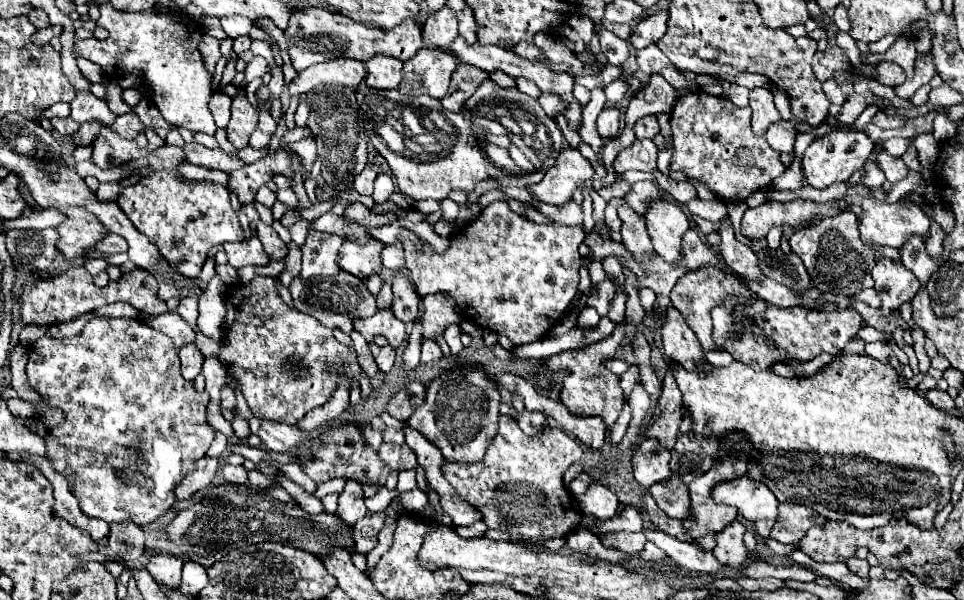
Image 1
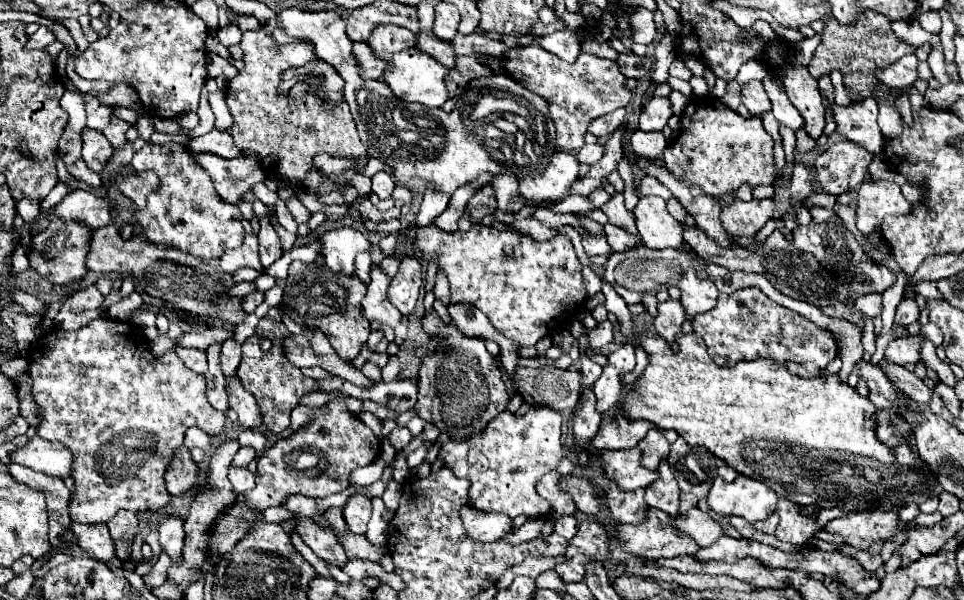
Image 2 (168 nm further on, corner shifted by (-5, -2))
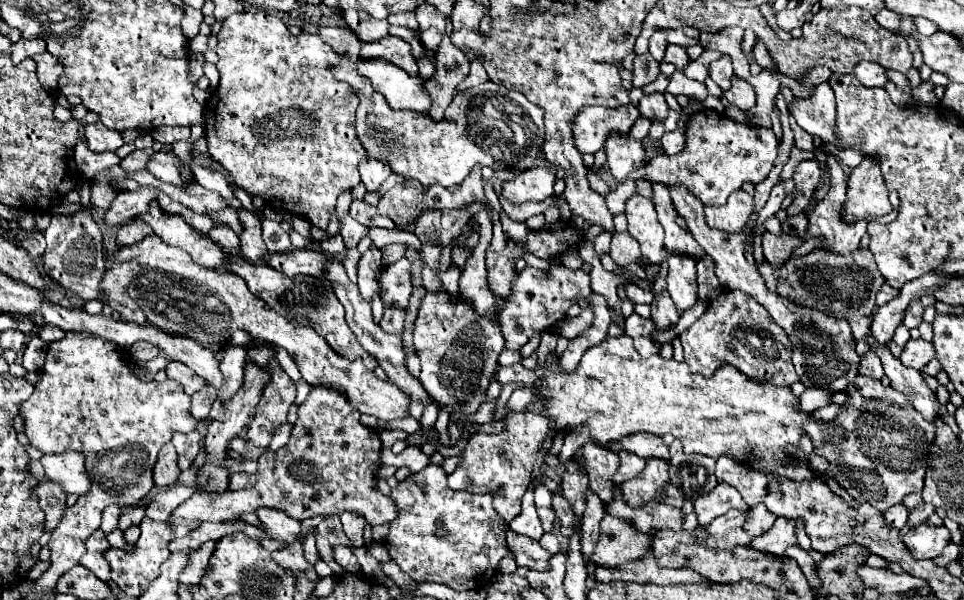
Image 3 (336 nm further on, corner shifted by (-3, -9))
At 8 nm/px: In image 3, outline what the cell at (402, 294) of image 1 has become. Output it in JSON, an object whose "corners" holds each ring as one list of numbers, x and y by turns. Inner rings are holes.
{"corners":[[399,259,397,263,389,265,381,277,381,299,385,307,405,311,411,291,411,263,407,259]]}

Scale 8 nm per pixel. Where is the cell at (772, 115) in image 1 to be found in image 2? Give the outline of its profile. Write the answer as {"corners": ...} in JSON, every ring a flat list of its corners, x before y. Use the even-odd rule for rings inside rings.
{"corners":[[751,80,747,86,741,88,741,100,751,114,761,114,761,112,771,110,769,98,767,98,763,84,759,80]]}

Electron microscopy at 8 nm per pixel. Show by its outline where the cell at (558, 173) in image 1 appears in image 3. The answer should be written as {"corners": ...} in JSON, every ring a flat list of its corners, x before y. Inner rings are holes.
{"corners":[[533,167,503,183,503,197,507,197,515,205,525,201,545,201,555,193,555,181,557,175,551,167]]}

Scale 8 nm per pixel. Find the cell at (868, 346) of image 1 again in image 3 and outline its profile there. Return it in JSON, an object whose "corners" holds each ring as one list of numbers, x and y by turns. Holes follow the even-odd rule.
{"corners":[[911,339,901,351,901,363,905,367,913,367,917,371,921,371,933,357,935,357,933,343,927,343,923,339,917,339,917,341]]}

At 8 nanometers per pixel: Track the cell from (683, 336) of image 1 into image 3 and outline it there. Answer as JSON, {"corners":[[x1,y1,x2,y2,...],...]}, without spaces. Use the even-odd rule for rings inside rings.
{"corners":[[661,291,655,295,655,299,651,303,651,321,655,323,655,327,661,327,661,329,671,327,679,321,677,307,673,305,667,291]]}

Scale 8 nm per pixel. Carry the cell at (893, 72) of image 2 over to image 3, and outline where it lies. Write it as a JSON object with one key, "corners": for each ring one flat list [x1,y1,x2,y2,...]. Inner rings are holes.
{"corners":[[861,61,855,67,855,77,859,77,859,81,863,81,863,85,867,87,885,87,889,83,885,67,867,61]]}

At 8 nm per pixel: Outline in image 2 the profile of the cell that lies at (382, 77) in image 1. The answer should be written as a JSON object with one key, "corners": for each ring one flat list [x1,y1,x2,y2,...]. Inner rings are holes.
{"corners":[[381,22,381,26,375,26,371,32,371,38,367,40,367,44,373,48,373,52,377,56,381,56,387,64,389,58,397,52,403,52,407,48,415,48,417,46,417,38,413,36,413,32,401,28,401,26,393,26,389,22]]}

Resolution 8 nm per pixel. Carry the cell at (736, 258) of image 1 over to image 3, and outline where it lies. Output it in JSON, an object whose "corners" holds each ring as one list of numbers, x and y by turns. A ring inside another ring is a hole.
{"corners":[[611,135,607,139,605,151,607,151,607,165,617,181,625,181,631,171,637,171,637,167,643,169,649,165,641,141,629,139,627,135,625,137]]}

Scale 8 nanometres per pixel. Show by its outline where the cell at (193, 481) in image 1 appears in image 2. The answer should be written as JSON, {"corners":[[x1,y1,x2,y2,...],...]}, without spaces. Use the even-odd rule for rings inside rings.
{"corners":[[185,446,173,454,173,462,165,472,165,484,169,494,175,496,197,486,197,464,191,460,191,454]]}

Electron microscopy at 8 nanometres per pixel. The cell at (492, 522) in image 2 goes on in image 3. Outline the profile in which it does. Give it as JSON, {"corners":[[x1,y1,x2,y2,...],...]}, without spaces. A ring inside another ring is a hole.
{"corners":[[509,529,507,535,505,535,505,543,511,549,511,553,515,557,515,563,519,567,537,569,537,571,543,571,543,569,549,567,551,553,547,553,537,541]]}

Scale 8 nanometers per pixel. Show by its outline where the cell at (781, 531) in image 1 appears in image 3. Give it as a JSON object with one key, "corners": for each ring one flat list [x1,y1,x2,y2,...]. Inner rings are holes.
{"corners":[[777,517,773,527,763,533,761,537,755,537,751,541,751,547,757,551,767,551,773,555,785,555,785,549,791,545,797,545,797,525,795,521,787,517]]}

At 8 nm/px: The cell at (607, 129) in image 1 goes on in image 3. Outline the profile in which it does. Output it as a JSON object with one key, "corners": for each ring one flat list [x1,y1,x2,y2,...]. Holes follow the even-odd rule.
{"corners":[[629,103,615,111,603,107,583,109,583,113,575,117,575,145,579,145,581,153,595,153,605,147,609,135,629,133,637,119,637,103]]}

